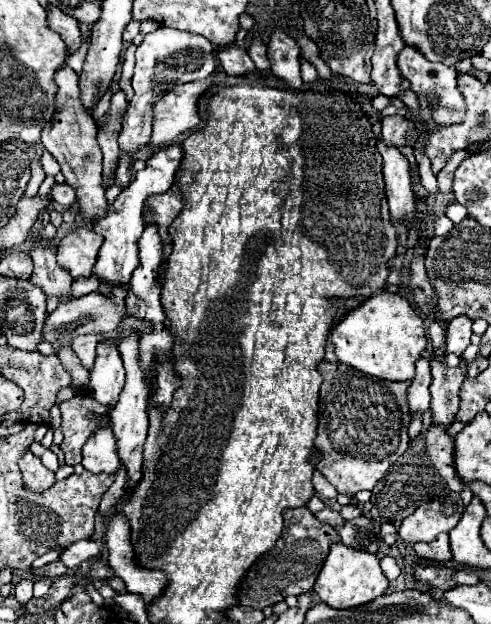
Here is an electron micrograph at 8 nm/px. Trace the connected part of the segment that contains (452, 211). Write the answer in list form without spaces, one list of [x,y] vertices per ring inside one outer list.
[[[450,202],[448,206],[446,206],[446,210],[444,210],[444,214],[454,222],[454,224],[458,224],[466,214],[468,214],[468,210],[464,208],[464,206],[460,206],[458,202]]]

